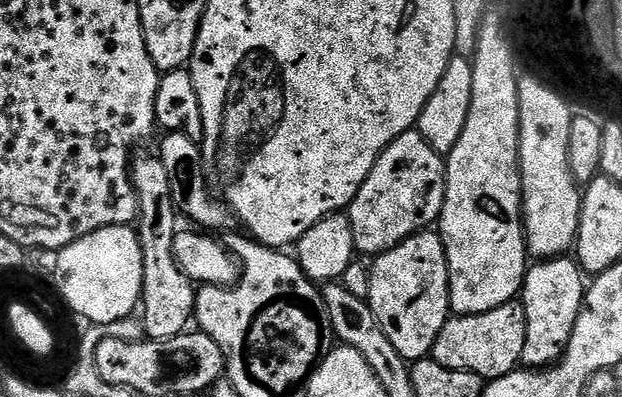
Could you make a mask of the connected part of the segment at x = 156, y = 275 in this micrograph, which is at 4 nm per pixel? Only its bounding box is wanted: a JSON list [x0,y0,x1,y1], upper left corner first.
[131,155,197,339]

